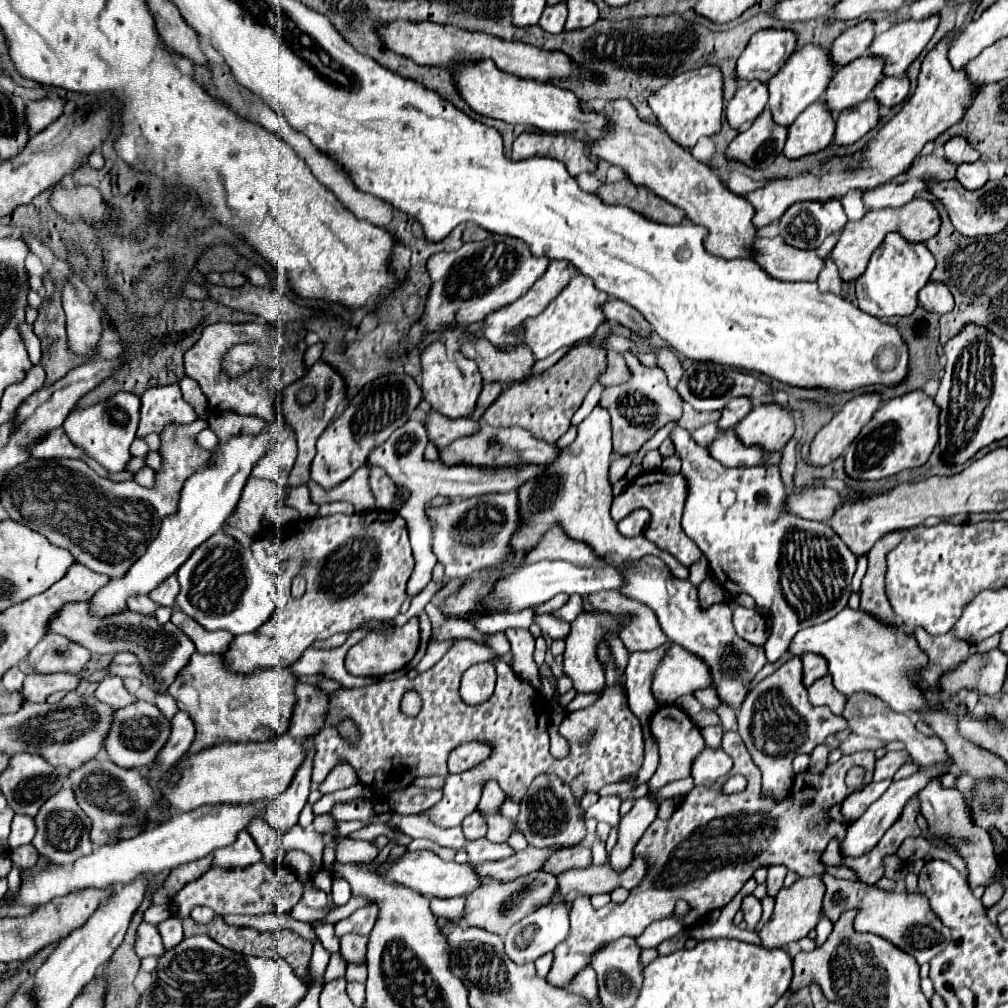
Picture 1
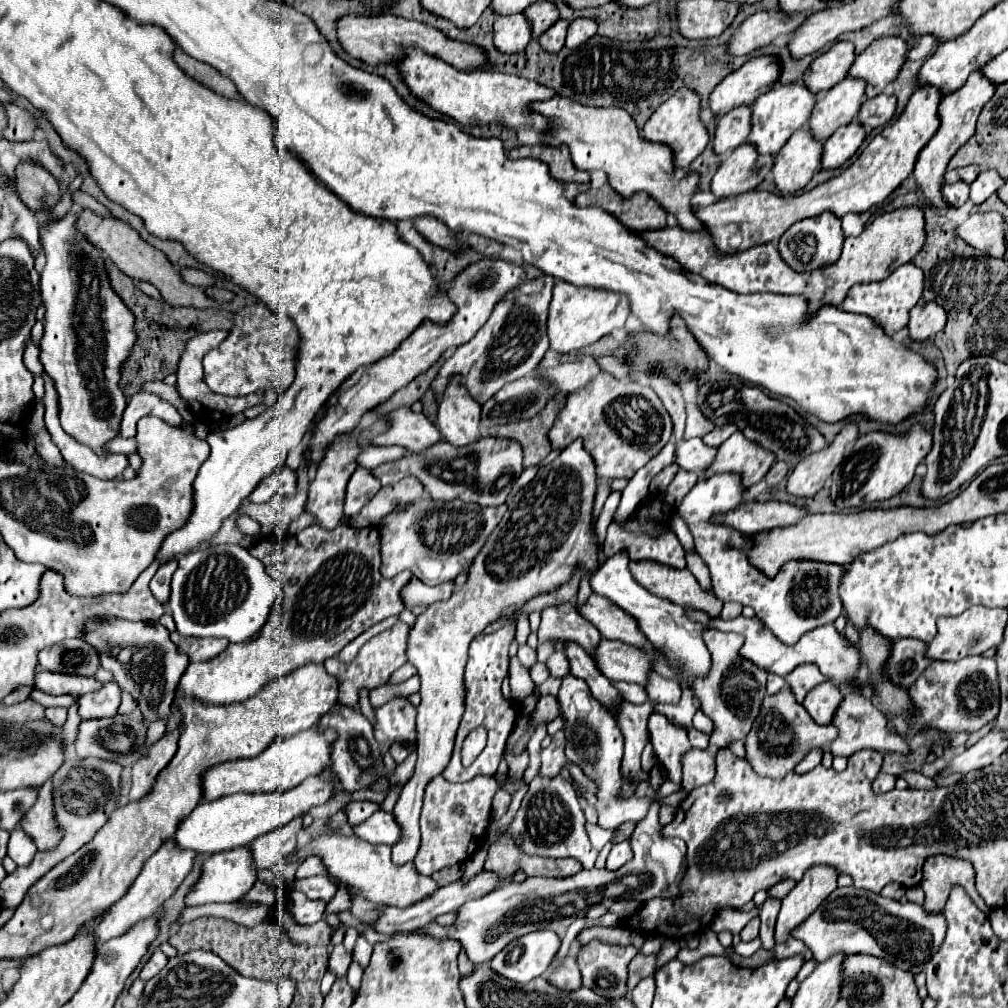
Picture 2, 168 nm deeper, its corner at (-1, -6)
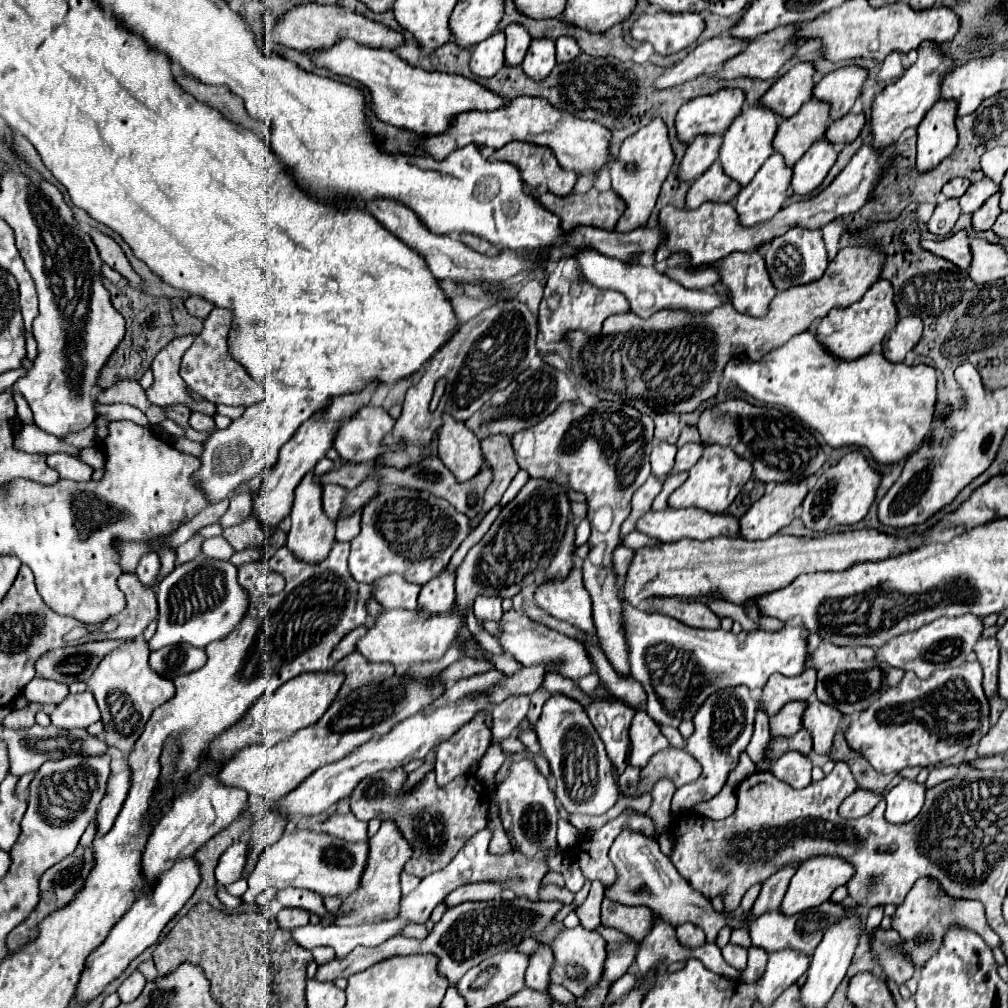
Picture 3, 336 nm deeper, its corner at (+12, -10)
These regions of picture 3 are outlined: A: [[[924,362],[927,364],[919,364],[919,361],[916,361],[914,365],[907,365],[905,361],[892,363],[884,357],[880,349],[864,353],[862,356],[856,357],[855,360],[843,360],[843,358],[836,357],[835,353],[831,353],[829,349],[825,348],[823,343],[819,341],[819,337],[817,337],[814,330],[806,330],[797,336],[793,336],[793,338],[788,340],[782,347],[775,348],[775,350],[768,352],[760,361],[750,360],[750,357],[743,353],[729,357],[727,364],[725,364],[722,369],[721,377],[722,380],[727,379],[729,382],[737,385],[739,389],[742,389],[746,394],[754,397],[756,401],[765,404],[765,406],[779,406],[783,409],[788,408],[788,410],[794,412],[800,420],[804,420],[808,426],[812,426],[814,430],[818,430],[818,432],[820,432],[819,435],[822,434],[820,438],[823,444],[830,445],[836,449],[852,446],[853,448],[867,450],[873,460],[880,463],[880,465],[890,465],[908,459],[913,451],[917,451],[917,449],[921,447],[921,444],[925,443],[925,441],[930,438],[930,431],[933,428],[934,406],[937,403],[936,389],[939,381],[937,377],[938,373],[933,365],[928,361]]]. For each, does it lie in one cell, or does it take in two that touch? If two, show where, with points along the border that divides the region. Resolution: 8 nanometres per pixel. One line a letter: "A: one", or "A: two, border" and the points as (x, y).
A: one

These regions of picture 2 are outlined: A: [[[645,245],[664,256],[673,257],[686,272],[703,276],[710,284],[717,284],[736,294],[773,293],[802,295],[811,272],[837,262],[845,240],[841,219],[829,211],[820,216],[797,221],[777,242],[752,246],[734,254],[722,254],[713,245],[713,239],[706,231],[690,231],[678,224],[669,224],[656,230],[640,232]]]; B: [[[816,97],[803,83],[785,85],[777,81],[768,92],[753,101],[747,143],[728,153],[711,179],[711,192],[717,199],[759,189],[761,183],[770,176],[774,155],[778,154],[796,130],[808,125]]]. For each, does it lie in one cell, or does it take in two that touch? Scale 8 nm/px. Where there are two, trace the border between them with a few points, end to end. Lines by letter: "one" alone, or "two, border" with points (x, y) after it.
A: two, border (777, 242), (777, 251), (780, 257), (794, 271), (798, 271), (806, 278)
B: two, border (747, 143), (750, 143), (758, 153), (773, 155)

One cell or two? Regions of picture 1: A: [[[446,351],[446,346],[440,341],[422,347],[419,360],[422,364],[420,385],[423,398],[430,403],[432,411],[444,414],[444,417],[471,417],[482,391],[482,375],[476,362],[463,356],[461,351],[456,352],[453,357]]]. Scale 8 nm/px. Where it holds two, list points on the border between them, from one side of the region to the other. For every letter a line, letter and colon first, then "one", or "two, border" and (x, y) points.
A: one

